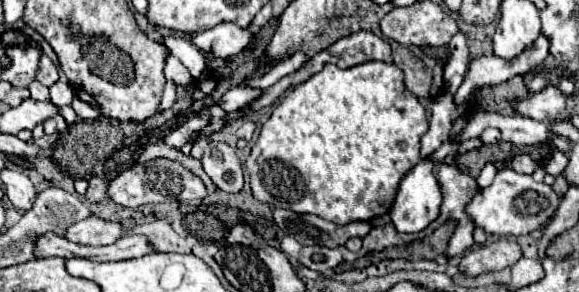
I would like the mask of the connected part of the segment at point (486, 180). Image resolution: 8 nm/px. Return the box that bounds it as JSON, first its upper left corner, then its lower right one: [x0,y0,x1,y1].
[476,163,496,189]

